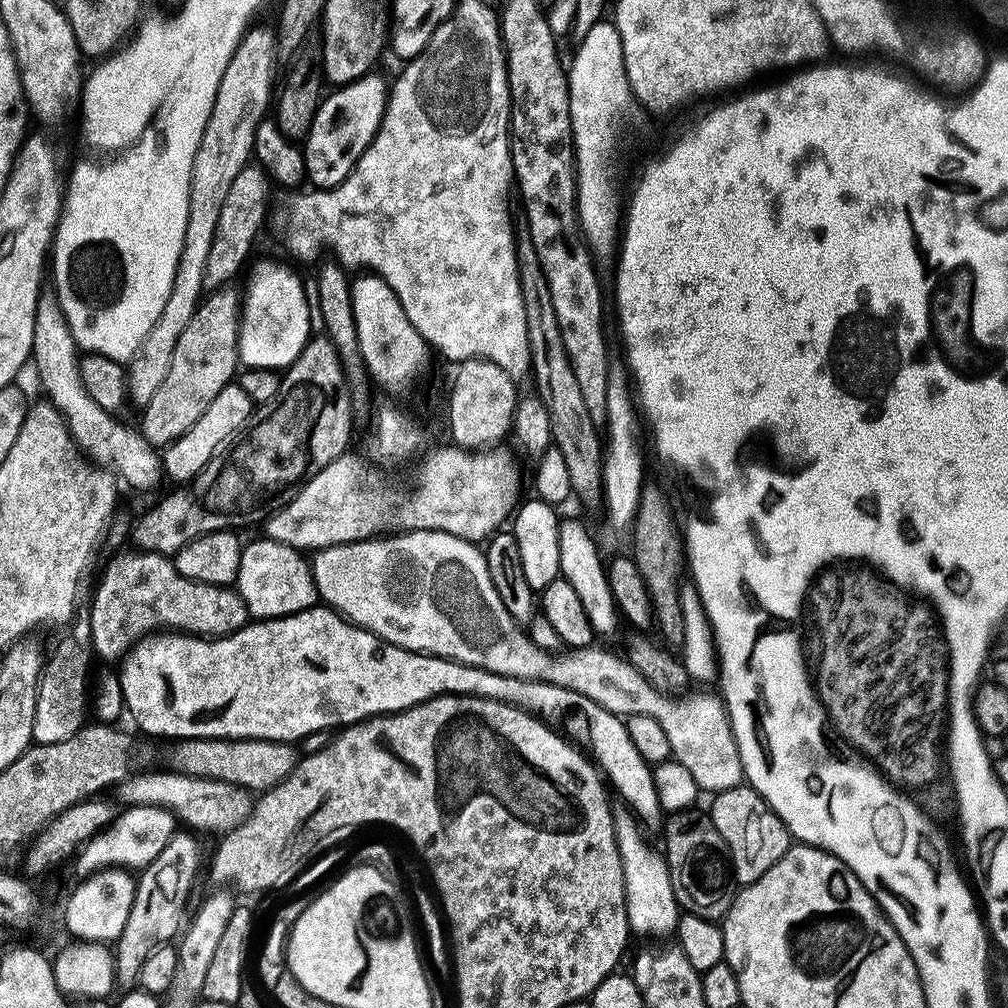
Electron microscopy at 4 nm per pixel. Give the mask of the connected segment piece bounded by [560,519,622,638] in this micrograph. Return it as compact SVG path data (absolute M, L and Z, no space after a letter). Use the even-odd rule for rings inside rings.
M564 520L560 525L561 536L561 577L574 586L578 598L582 598L582 606L586 609L586 618L590 618L590 626L597 637L612 636L622 625L620 609L616 607L616 599L610 590L606 560L600 557L600 548L592 541L592 536L576 520Z

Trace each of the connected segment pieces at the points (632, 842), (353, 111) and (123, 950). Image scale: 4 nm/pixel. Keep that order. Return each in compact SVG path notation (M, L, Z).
M632 814L616 816L617 842L626 878L626 898L628 899L628 917L633 933L639 936L669 936L680 925L682 909L675 898L674 886L671 884L671 870L665 857L655 852L644 841L640 833L641 825Z
M369 74L362 80L337 87L333 96L325 95L320 101L314 126L310 126L310 134L302 144L308 171L307 183L312 184L313 189L327 190L342 186L380 132L388 109L390 84L376 75Z
M177 831L157 860L139 873L134 910L130 910L126 930L122 930L122 938L114 945L116 978L121 987L133 987L142 974L142 966L146 966L146 958L150 958L154 950L169 947L173 943L172 939L177 935L176 940L185 927L184 915L188 912L192 887L200 876L200 863L204 860L204 852L194 837L191 831Z

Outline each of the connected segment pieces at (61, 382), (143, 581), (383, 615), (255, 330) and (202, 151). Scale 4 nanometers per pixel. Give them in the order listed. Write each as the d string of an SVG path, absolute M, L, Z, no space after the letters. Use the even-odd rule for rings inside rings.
M44 292L40 295L38 314L35 318L35 346L33 348L34 368L40 376L40 380L49 396L49 401L59 409L60 413L68 422L68 428L71 430L72 439L76 441L80 450L94 462L100 463L105 467L113 470L113 473L124 483L130 487L148 492L156 489L161 482L164 482L166 473L163 468L163 459L161 455L152 449L151 444L143 433L132 431L120 423L116 422L116 418L109 412L102 410L100 406L89 396L89 392L82 382L80 370L80 352L76 347L76 340L69 324L65 320L64 311L60 306L60 301L55 293Z
M132 550L129 556L110 561L100 585L95 585L90 608L91 604L91 647L99 659L101 656L116 662L123 661L135 645L157 630L219 638L233 636L250 622L248 607L239 591L182 578L175 563L157 552Z
M414 531L382 539L340 544L338 547L321 549L313 556L312 577L315 578L317 595L321 601L345 619L384 641L400 649L446 658L468 668L484 669L502 677L540 681L555 687L568 688L617 714L627 714L629 717L652 716L662 724L666 737L670 740L674 760L690 770L701 793L729 792L745 783L744 767L738 754L732 723L719 695L711 696L708 692L696 692L693 696L665 694L653 687L627 659L619 660L612 653L603 652L600 646L578 648L555 655L543 652L503 605L490 576L488 557L479 545L468 543L444 531Z
M260 262L258 263L251 276L250 282L248 284L248 290L244 292L244 301L242 304L241 313L241 324L240 324L240 334L239 334L239 352L240 352L240 363L245 369L270 369L272 371L285 371L294 364L301 357L302 352L305 350L309 341L313 339L314 331L312 332L312 314L314 318L314 310L312 307L312 302L308 300L306 294L306 288L301 280L301 278L294 272L292 272L288 267L282 264L276 264L274 262Z
M255 28L245 33L239 50L235 52L226 74L223 75L214 110L202 138L202 146L198 146L198 154L194 158L190 182L190 218L172 293L166 302L166 310L162 310L162 318L154 326L154 330L150 330L140 355L131 361L126 372L133 405L136 403L147 406L150 398L158 394L162 382L166 382L166 374L170 374L174 350L178 350L178 338L182 338L182 330L190 326L206 292L206 262L210 262L210 249L214 246L214 233L218 231L218 218L222 218L222 205L226 203L226 197L229 196L238 174L249 167L254 156L256 131L272 108L274 68L278 62L276 32L268 28Z

